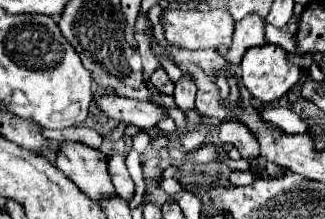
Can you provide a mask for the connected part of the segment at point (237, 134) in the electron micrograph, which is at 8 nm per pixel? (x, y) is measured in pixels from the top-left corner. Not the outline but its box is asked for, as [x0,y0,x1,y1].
[219,120,259,160]

